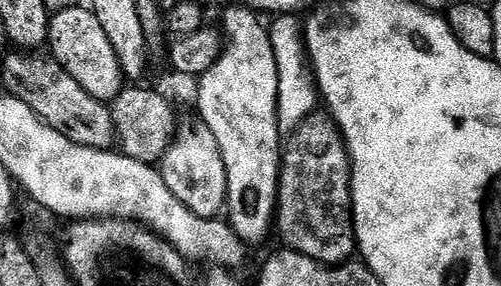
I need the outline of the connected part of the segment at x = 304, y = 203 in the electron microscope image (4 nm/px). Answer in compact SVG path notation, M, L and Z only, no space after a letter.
M312 113L295 128L284 140L281 153L281 175L277 178L277 201L275 204L275 231L281 234L281 239L286 248L291 251L298 251L300 255L306 255L317 260L318 263L326 265L340 265L354 258L357 251L357 237L353 234L353 194L349 192L349 176L351 168L349 165L349 152L345 149L345 140L341 138L341 133L337 129L337 124L333 122L328 114Z

